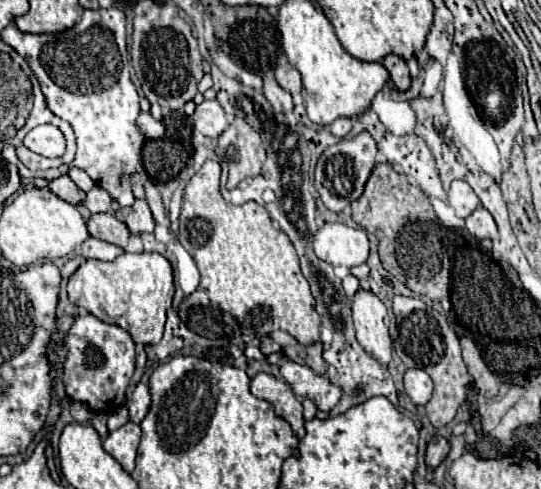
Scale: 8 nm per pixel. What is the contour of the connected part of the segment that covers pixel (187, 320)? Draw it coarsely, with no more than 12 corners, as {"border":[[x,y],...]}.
{"border":[[220,164],[186,184],[180,242],[200,286],[178,306],[204,338],[320,340],[292,242],[226,204]]}

